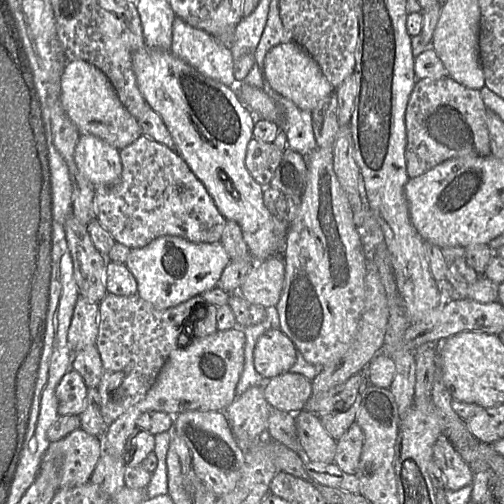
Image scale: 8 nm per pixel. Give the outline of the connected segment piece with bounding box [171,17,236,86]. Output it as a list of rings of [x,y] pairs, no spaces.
[[[175,17],[172,25],[171,53],[200,74],[231,86],[234,60],[230,49],[203,30]]]

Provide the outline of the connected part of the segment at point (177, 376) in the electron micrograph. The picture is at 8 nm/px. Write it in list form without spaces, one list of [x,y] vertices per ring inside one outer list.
[[[232,328],[225,331],[218,330],[214,334],[205,337],[194,338],[188,345],[174,349],[145,397],[108,425],[102,437],[104,451],[123,458],[126,442],[137,428],[136,420],[144,412],[161,411],[175,417],[177,414],[187,411],[219,411],[226,409],[237,397],[236,387],[244,366],[244,346],[244,332]]]

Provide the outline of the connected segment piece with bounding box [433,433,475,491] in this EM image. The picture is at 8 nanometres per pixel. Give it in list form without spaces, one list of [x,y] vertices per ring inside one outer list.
[[[441,433],[434,445],[433,459],[442,469],[447,489],[457,491],[472,484],[474,471],[462,458],[445,433]]]

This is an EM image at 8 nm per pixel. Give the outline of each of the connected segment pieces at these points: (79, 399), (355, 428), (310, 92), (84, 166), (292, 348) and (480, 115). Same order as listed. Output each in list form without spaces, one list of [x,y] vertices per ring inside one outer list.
[[[75,370],[66,373],[56,388],[58,414],[61,416],[80,415],[85,407],[88,387],[82,376]]]
[[[357,422],[337,440],[334,463],[347,474],[355,474],[358,468],[365,435]]]
[[[288,42],[272,47],[264,59],[263,76],[270,87],[302,110],[312,112],[333,92],[318,63],[298,43]]]
[[[79,136],[75,161],[80,173],[95,187],[112,186],[121,180],[119,150],[96,136]]]
[[[270,328],[256,342],[254,367],[261,376],[271,379],[290,371],[297,352],[295,344],[280,329]]]
[[[450,77],[439,79],[424,78],[416,81],[410,95],[406,112],[406,171],[409,178],[418,177],[435,166],[452,158],[468,154],[479,156],[491,155],[489,132],[486,125],[485,106],[479,90],[467,88]]]

